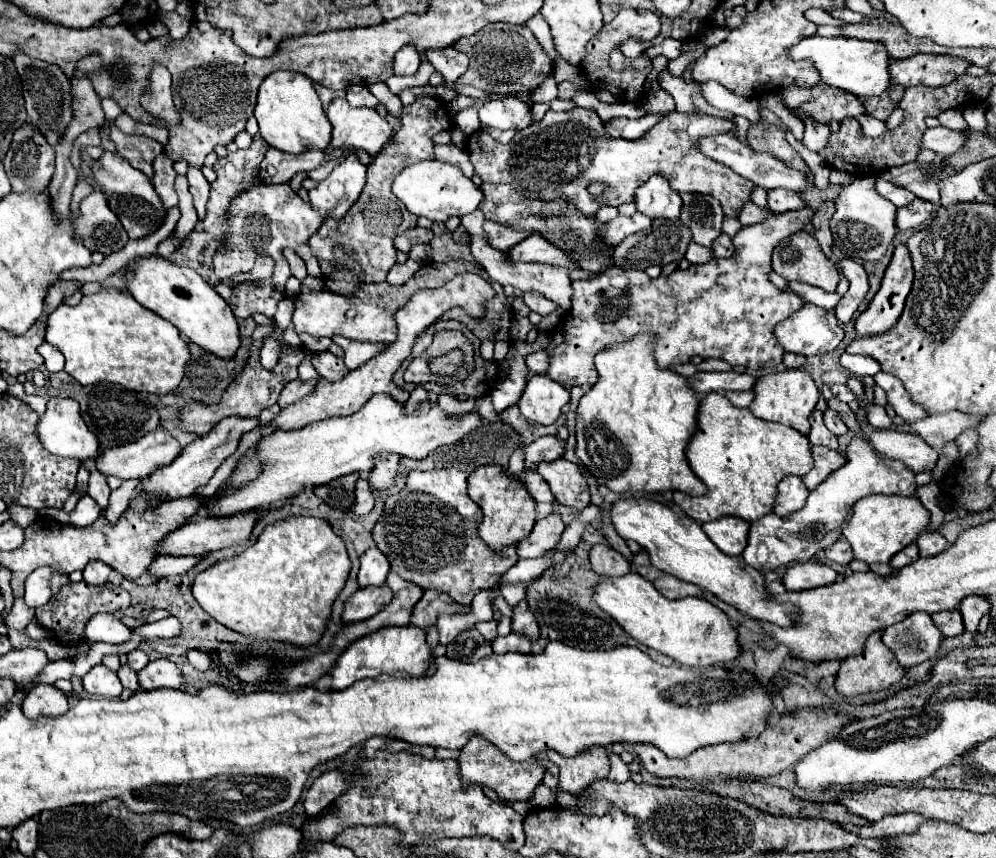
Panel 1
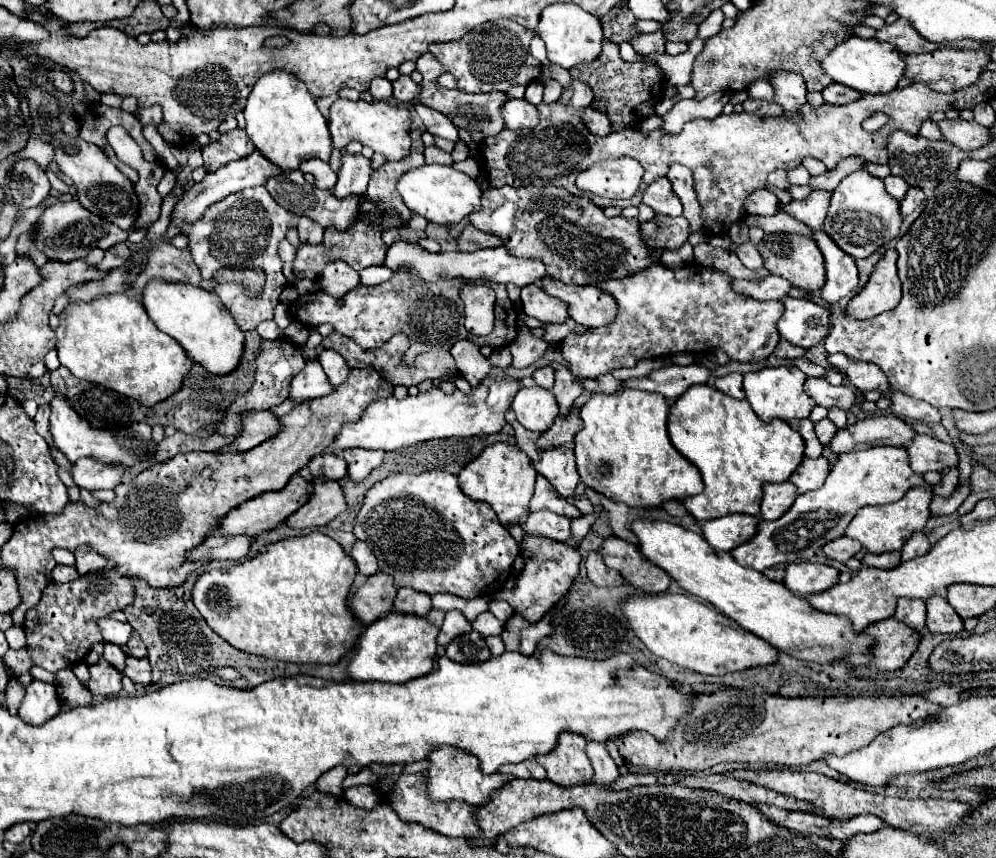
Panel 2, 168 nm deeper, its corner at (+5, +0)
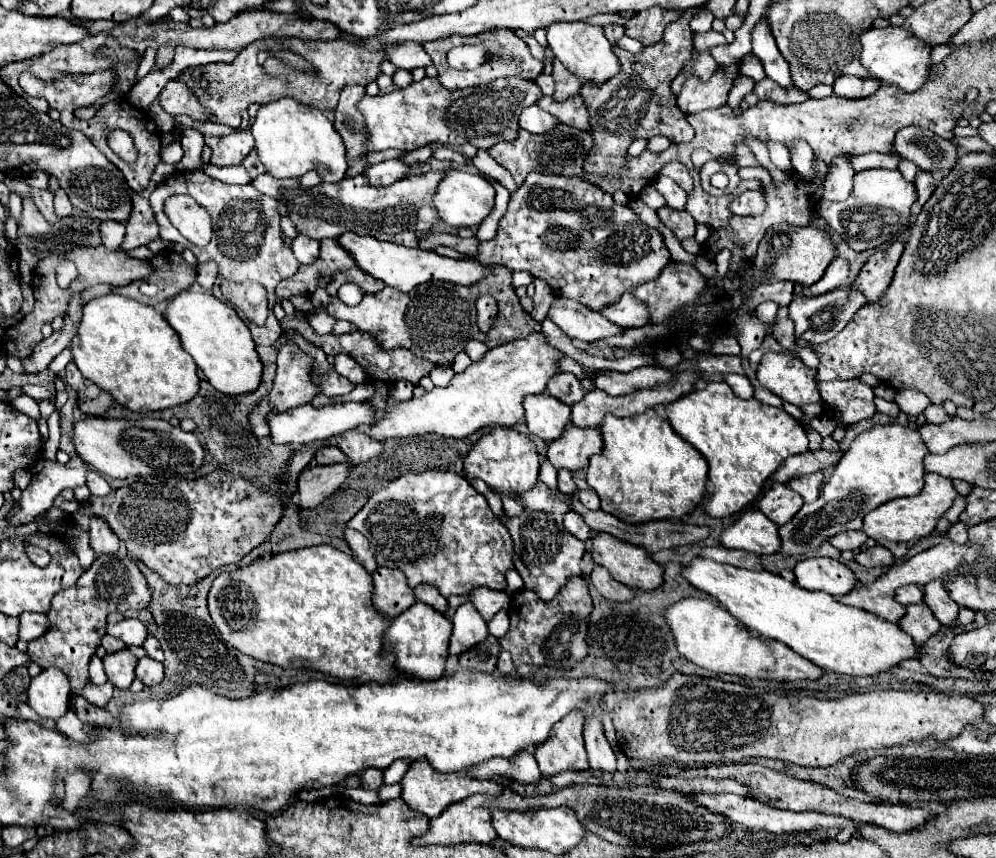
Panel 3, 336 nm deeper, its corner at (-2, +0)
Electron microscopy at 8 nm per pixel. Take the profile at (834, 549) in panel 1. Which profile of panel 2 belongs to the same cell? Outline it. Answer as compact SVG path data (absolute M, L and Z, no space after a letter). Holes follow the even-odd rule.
M842 536L842 538L836 538L832 542L828 542L824 546L824 554L832 560L838 560L838 562L846 562L848 558L852 558L856 552L860 552L862 544L858 540L852 540L848 536Z

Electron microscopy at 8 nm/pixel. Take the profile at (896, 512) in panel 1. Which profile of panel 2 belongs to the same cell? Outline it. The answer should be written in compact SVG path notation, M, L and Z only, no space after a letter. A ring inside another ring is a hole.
M918 486L912 488L902 500L882 504L882 506L868 506L860 508L860 512L852 518L848 524L846 534L854 540L860 540L860 544L872 552L872 554L882 554L882 552L892 552L900 550L904 542L914 534L924 530L928 518L930 518L930 502L934 498L934 492L930 486Z

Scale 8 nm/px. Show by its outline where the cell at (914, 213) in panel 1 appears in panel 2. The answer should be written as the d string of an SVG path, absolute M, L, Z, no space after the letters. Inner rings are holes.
M910 188L908 192L906 192L906 196L904 196L904 200L900 202L900 210L902 210L902 216L908 216L908 214L912 214L920 204L922 204L922 200L924 200L926 196L924 196L924 192L922 192L922 188Z

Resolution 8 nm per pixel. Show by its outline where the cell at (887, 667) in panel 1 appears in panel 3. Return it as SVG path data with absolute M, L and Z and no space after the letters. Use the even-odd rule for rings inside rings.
M911 604L907 608L907 614L897 624L913 638L917 648L921 648L941 628L927 604Z

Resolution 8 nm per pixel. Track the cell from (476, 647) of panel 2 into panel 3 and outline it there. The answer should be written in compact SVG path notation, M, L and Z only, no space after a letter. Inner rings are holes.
M487 636L485 642L469 648L459 656L459 666L469 670L479 670L479 672L493 672L499 652L501 652L499 640L493 636Z

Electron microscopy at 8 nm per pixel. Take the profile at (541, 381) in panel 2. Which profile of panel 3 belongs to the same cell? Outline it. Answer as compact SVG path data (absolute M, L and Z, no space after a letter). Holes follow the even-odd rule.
M559 372L555 374L549 382L547 382L547 390L553 398L565 402L565 404L575 404L579 402L583 396L585 396L585 388L581 386L579 378L573 376L573 374L567 374L567 372Z

